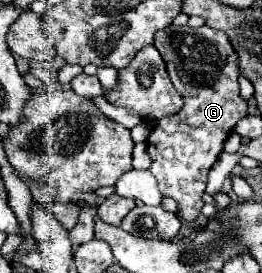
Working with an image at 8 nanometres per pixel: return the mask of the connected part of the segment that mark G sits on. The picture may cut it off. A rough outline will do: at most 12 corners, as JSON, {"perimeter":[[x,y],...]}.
{"perimeter":[[208,26],[154,46],[184,98],[146,140],[158,190],[192,222],[246,114],[238,56]]}

